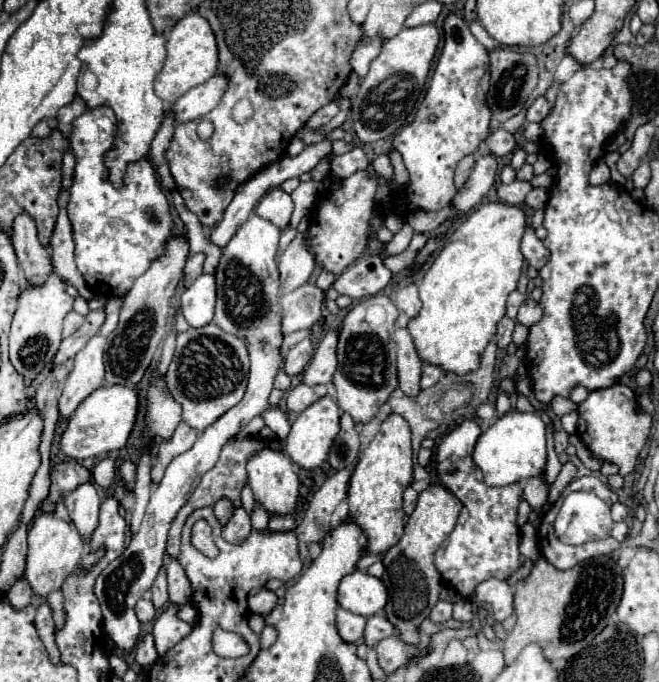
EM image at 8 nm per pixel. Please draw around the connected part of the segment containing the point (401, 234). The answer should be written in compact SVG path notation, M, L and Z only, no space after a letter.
M406 223L406 225L394 235L394 239L388 243L388 247L386 247L384 253L386 253L386 255L398 255L398 253L402 253L402 251L408 247L412 235L414 235L414 231L412 231L412 227Z

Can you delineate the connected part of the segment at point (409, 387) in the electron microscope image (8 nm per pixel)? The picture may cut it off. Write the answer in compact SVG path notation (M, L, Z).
M406 327L396 329L394 333L394 343L398 347L398 357L396 357L396 367L398 367L398 383L400 389L410 395L416 397L420 393L420 369L422 369L422 361L416 353L414 341L408 333Z

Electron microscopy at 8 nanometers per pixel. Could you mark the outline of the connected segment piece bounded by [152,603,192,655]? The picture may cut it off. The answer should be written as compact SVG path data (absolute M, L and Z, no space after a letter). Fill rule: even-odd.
M170 603L168 609L154 621L152 635L154 635L154 645L158 655L164 655L168 649L172 649L172 645L176 645L192 631L192 625L188 625L176 615L178 609L180 609L178 603Z

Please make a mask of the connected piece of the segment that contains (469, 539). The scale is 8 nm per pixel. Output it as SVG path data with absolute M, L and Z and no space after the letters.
M462 421L458 427L454 427L438 445L436 449L436 473L438 473L438 479L440 483L450 491L454 493L460 501L462 501L462 511L460 511L460 517L458 517L458 523L454 527L454 531L448 535L448 539L440 545L440 549L436 551L434 555L434 565L438 569L438 573L442 575L444 583L454 587L462 597L470 599L476 585L480 581L486 581L486 579L502 579L502 581L508 581L510 575L520 567L520 551L518 551L518 545L520 545L520 529L518 529L518 523L516 523L516 517L518 517L518 505L522 501L522 485L520 483L512 483L512 485L506 485L504 491L498 489L498 487L488 487L484 483L484 477L480 473L480 469L474 465L472 461L472 449L480 437L480 427L476 421Z

